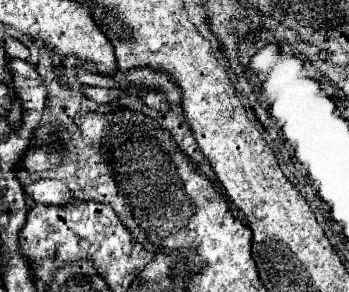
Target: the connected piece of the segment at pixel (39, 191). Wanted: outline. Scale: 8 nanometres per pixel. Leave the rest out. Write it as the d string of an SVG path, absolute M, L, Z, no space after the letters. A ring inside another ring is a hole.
M56 179L32 181L24 187L24 191L28 197L32 197L36 203L42 203L42 205L64 205L74 197L72 191L62 181L56 181Z

